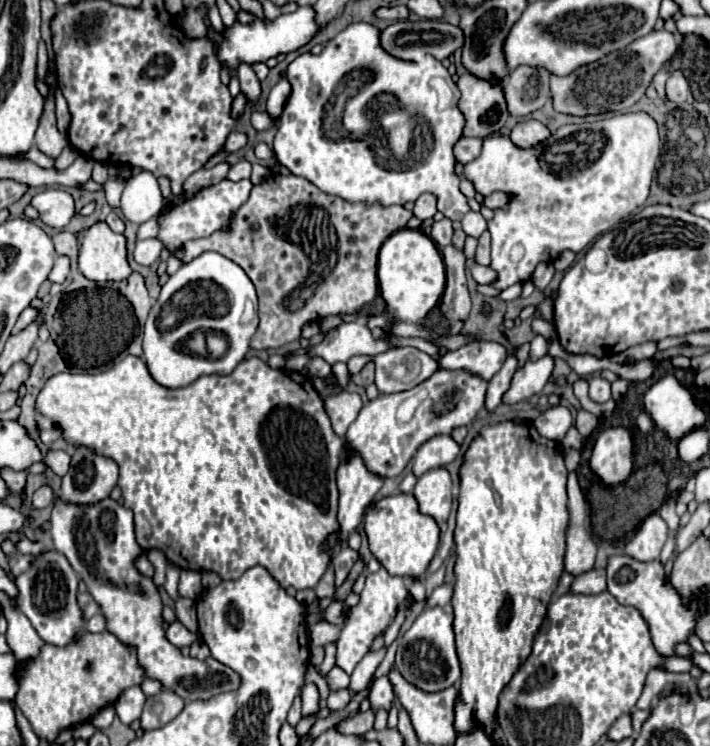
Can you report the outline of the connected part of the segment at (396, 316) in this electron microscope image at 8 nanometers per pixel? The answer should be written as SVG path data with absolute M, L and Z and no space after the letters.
M402 228L394 232L380 248L378 256L378 284L380 296L386 302L384 314L394 322L422 322L428 312L438 306L446 288L446 266L432 238L420 230Z

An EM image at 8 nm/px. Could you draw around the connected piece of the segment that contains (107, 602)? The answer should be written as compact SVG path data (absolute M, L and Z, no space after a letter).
M58 498L52 508L50 536L54 548L68 558L78 576L88 584L88 592L100 604L108 620L108 632L114 632L124 644L134 644L138 648L138 662L148 678L160 680L166 690L178 692L186 702L208 700L216 694L240 688L242 678L230 666L212 656L208 660L182 656L180 650L166 640L158 588L134 568L134 560L142 548L136 544L132 512L128 508L112 498L104 498L96 504L72 504Z

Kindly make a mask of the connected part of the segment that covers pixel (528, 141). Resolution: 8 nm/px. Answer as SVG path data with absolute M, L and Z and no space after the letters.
M524 120L524 122L518 122L512 128L510 140L516 146L520 146L520 148L530 148L530 146L546 140L546 136L550 136L550 130L542 122L538 122L538 120Z

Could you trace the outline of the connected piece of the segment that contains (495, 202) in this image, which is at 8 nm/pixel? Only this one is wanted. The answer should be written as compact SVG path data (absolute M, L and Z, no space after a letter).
M494 192L490 196L484 196L482 204L488 206L488 208L492 208L492 210L496 210L496 208L502 208L506 202L508 202L508 196L504 192Z

